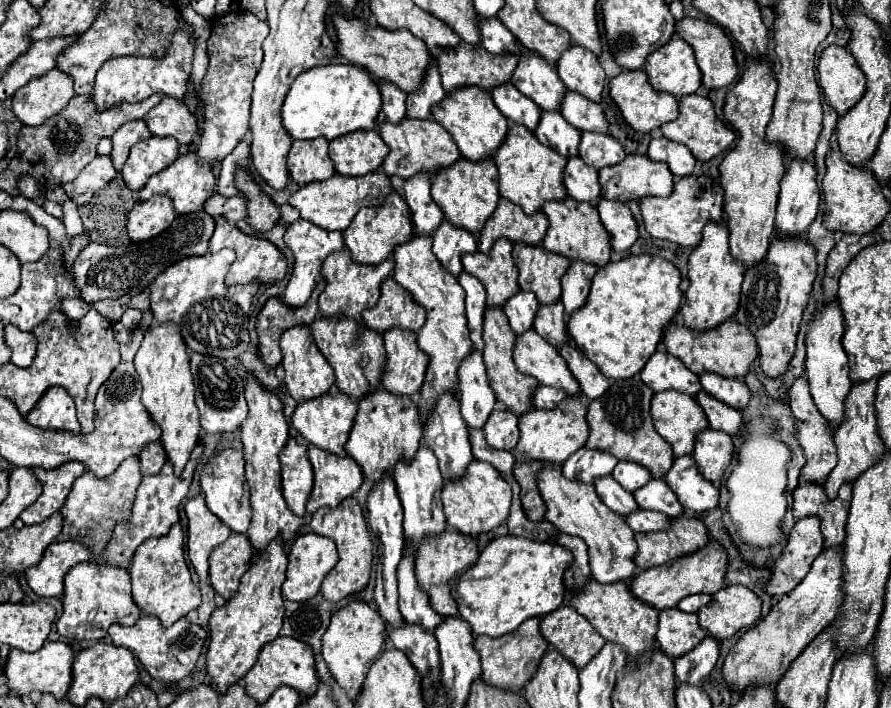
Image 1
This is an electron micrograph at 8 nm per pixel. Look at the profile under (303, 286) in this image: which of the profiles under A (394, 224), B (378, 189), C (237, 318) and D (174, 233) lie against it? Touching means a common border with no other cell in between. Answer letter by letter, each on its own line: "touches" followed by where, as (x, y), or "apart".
A: touches (343, 239)
B: touches (319, 225)
C: apart
D: apart

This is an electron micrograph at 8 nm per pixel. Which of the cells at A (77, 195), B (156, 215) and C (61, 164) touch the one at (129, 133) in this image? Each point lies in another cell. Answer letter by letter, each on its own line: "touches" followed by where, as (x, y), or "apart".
A: touches (112, 164)
B: apart
C: touches (125, 123)

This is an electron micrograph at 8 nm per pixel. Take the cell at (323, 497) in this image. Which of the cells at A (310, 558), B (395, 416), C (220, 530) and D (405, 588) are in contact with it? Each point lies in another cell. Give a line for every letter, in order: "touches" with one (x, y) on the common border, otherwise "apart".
A: apart
B: touches (357, 463)
C: apart
D: apart

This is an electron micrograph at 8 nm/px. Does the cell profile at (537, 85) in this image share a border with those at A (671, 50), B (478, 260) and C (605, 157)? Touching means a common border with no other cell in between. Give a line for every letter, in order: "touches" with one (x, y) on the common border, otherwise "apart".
A: apart
B: apart
C: apart

